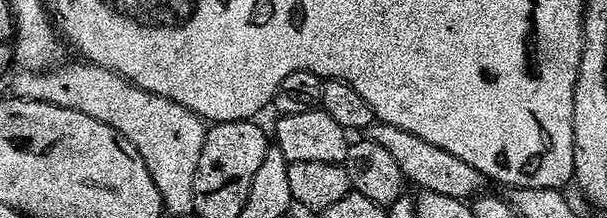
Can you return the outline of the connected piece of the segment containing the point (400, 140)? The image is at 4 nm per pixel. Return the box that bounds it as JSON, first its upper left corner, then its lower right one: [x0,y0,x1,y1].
[363,122,485,202]

